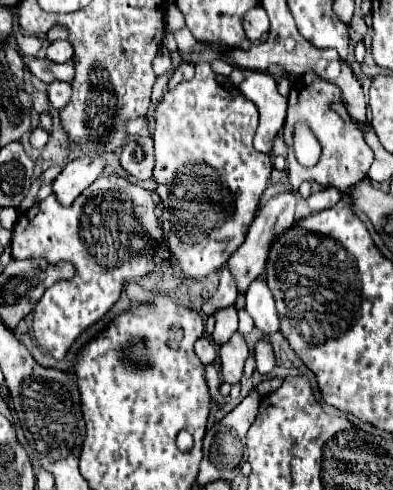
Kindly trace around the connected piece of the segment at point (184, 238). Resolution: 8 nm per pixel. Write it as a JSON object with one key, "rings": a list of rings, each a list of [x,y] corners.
{"rings":[[[198,62],[194,78],[168,90],[156,108],[156,164],[152,178],[156,180],[156,194],[162,198],[160,224],[164,240],[172,258],[178,262],[178,274],[182,278],[206,278],[214,270],[222,268],[232,252],[244,242],[273,169],[270,156],[256,152],[252,146],[256,126],[258,110],[254,102],[246,100],[230,78],[216,74],[208,62]]]}

